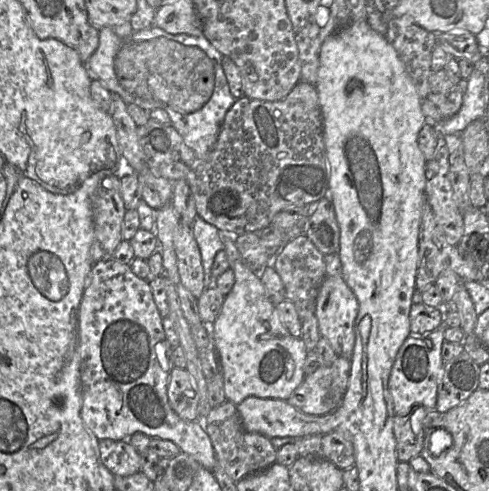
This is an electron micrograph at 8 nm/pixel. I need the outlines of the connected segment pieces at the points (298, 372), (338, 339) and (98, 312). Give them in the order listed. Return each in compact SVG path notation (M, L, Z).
M224 233L222 241L235 282L213 322L213 347L218 356L226 401L237 405L248 396L286 400L306 376L303 364L308 350L301 336L291 335L280 321L259 272L252 271L244 262L234 236L238 235Z
M326 275L316 298L315 315L320 336L328 339L338 356L352 356L357 314L357 298L343 277Z
M115 259L94 263L78 310L79 369L82 384L81 418L98 439L126 440L136 432L173 441L201 467L212 471L216 457L202 422L180 418L170 407L167 386L173 364L173 347L167 341L162 317L155 305L149 282L136 276L129 264Z

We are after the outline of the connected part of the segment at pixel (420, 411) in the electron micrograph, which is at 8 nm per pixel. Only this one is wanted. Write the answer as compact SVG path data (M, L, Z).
M417 406L407 415L394 416L393 433L396 440L396 456L399 461L408 462L420 454L425 431L438 427L442 413L435 408Z

